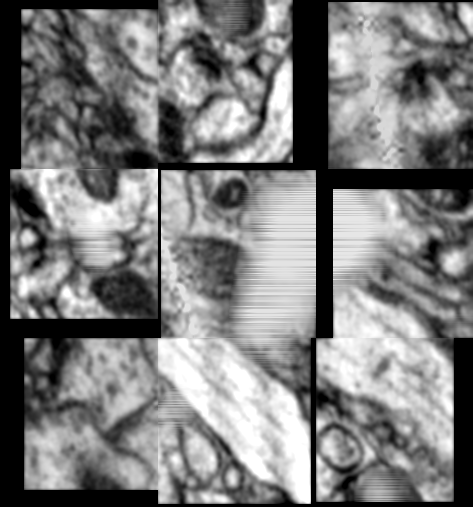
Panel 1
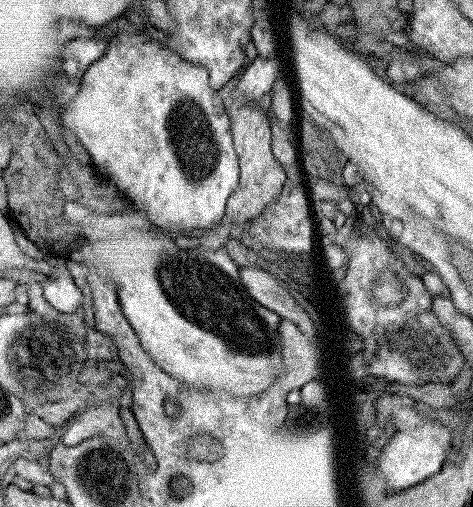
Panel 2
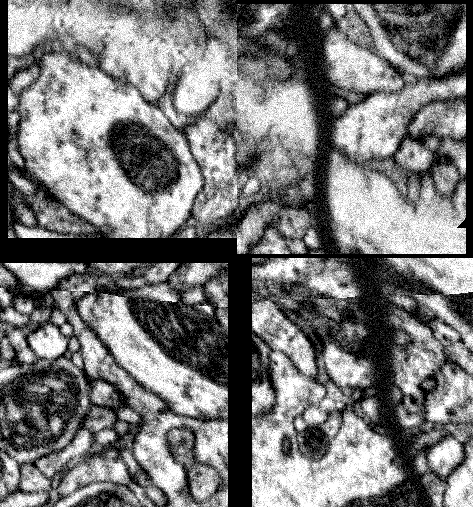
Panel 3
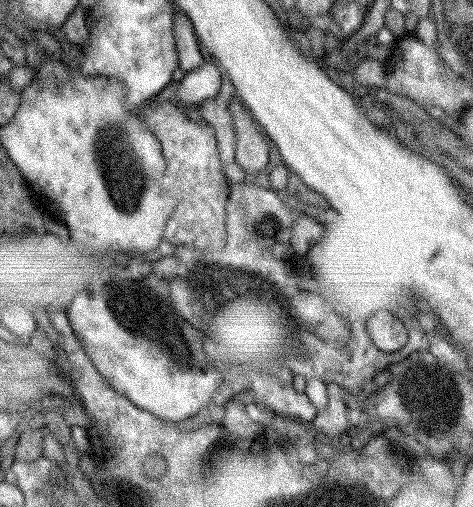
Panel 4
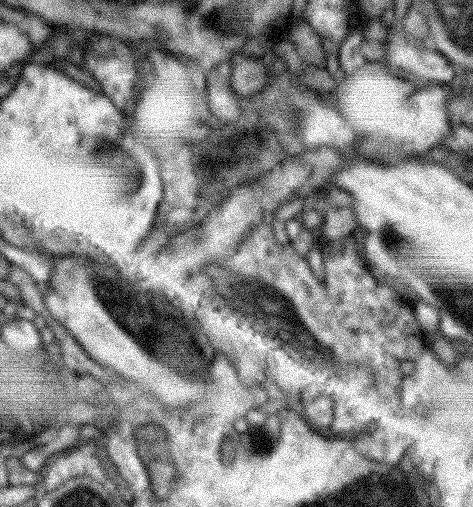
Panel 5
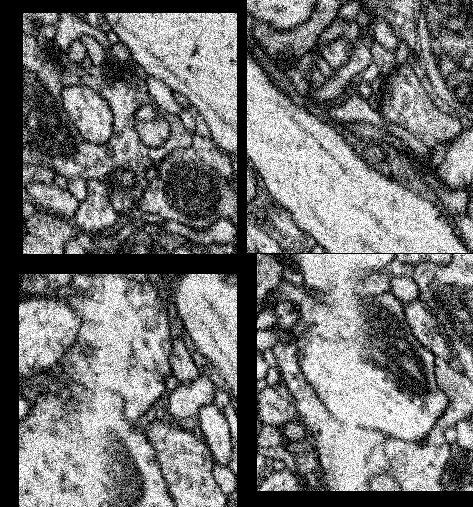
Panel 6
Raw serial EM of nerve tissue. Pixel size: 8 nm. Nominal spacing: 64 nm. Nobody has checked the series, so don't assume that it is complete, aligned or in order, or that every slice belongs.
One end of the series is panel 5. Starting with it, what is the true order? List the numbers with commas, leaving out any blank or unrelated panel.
5, 3, 2, 6, 4, 1

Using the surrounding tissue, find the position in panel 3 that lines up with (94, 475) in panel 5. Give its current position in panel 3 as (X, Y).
(121, 479)

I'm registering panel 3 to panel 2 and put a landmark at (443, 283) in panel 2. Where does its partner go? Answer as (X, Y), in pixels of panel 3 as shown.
(452, 328)

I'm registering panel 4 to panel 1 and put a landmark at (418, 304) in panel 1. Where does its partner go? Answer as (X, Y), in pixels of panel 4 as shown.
(445, 167)

